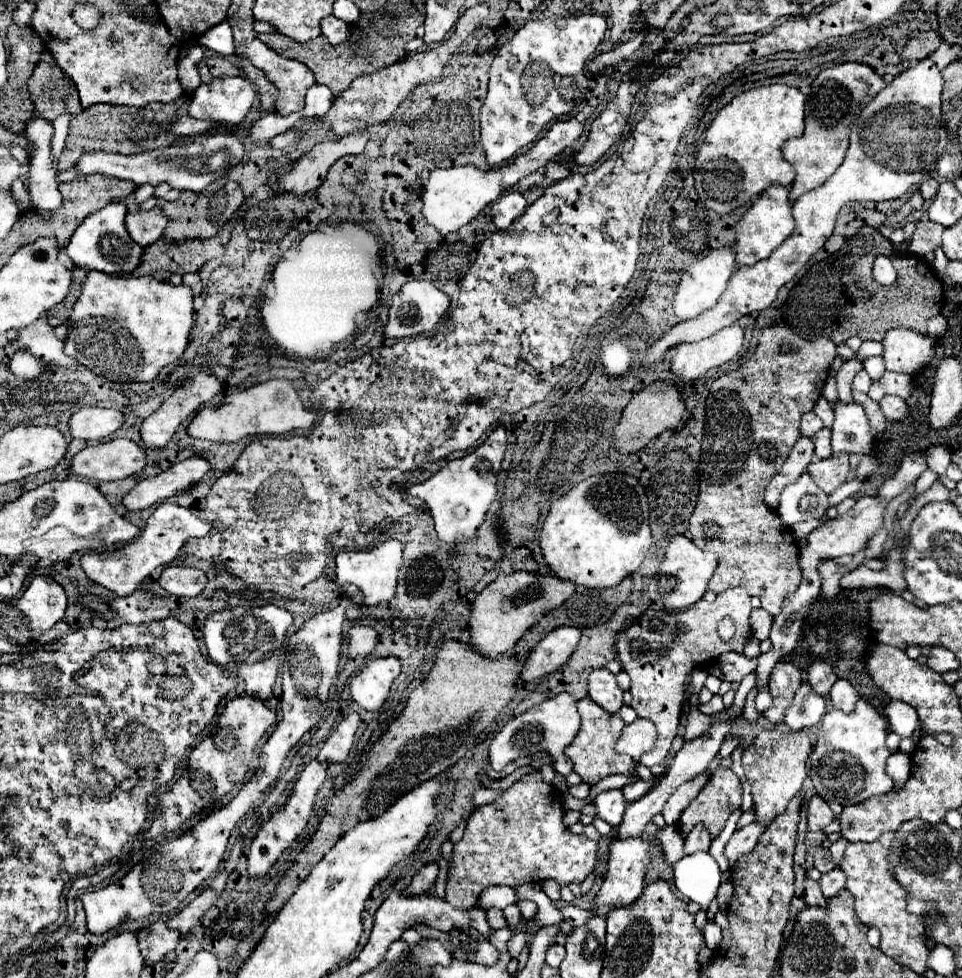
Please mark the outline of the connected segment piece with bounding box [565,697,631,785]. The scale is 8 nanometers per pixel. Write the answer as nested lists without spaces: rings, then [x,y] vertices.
[[[583,697],[581,701],[577,701],[577,709],[581,715],[581,729],[573,739],[573,743],[565,749],[565,755],[575,763],[575,773],[581,775],[581,779],[589,785],[609,775],[627,773],[631,769],[631,757],[615,751],[615,743],[621,737],[621,731],[625,725],[619,713],[609,715],[605,709],[597,707],[597,703],[593,703],[589,697]]]

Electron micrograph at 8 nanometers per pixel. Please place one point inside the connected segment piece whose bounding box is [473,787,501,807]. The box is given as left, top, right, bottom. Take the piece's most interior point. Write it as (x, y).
(483, 795)

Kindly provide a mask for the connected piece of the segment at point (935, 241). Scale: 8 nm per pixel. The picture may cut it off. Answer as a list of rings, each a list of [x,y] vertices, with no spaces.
[[[919,221],[913,233],[913,241],[909,243],[909,251],[915,255],[925,255],[929,251],[937,251],[941,247],[943,227],[933,221]]]

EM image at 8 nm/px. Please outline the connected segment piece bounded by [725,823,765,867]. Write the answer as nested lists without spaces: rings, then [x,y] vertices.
[[[751,823],[751,825],[747,825],[743,829],[737,829],[733,833],[733,837],[729,839],[729,843],[725,845],[725,857],[727,857],[727,861],[729,861],[731,867],[737,863],[737,859],[741,855],[747,855],[749,851],[753,851],[753,847],[755,847],[755,843],[757,843],[757,839],[761,837],[763,831],[765,831],[763,825]]]

